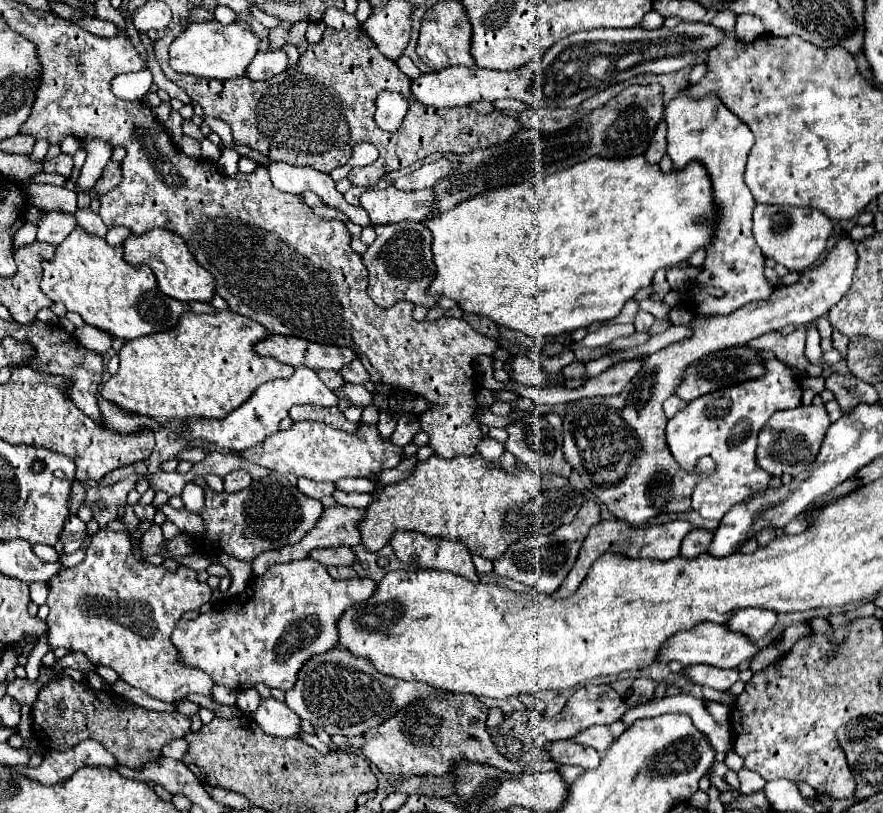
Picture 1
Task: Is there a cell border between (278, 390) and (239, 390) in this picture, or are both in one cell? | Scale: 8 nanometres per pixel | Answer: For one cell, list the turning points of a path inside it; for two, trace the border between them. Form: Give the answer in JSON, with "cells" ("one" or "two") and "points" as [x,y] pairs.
{"cells":"two","points":[[192,418],[222,419],[233,409],[245,404],[247,399],[261,385],[272,380],[283,380],[291,377],[294,373],[294,368]]}

